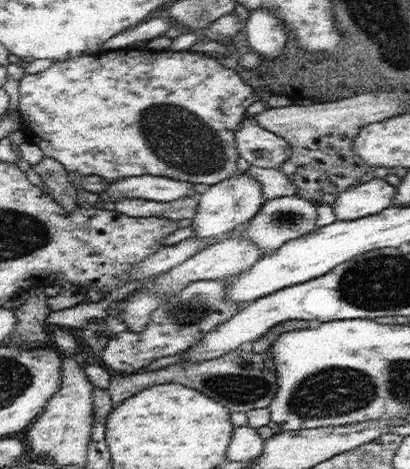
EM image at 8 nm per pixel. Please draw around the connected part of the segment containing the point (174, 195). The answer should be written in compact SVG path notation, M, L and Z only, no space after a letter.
M153 175L128 176L109 182L108 189L100 194L99 204L110 206L121 197L173 202L178 198L193 196L194 192L195 184L187 181Z

